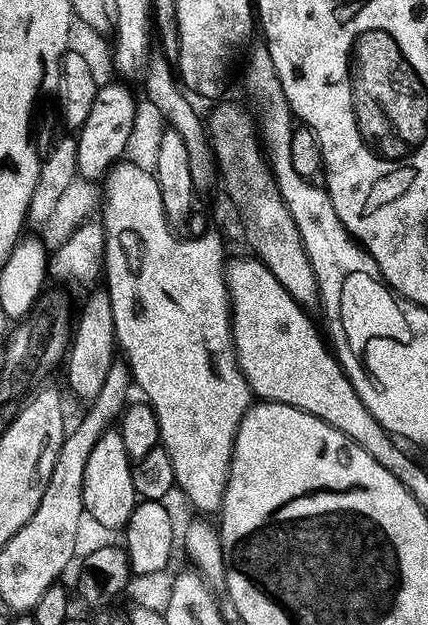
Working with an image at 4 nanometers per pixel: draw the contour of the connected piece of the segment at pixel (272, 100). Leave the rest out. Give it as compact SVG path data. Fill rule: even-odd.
M258 43L252 51L252 59L246 73L246 81L248 83L248 89L252 93L264 119L260 121L260 131L262 131L262 141L266 148L266 157L268 160L268 167L271 171L271 176L274 179L274 183L278 189L278 193L281 198L284 199L285 206L288 207L289 214L292 215L293 222L296 223L296 227L300 231L300 239L303 240L303 247L307 251L307 257L311 261L314 269L320 269L320 275L322 275L322 267L324 263L330 265L332 261L340 261L344 259L344 253L346 249L344 247L352 247L354 238L350 236L350 232L344 227L344 223L340 222L340 217L336 213L336 209L332 206L332 199L330 194L326 192L323 186L318 186L310 183L306 177L302 177L297 174L296 167L292 164L292 133L294 132L294 116L290 110L290 105L287 103L286 96L283 93L283 85L279 83L278 76L275 73L275 65L271 61L270 52L268 51L264 43Z

